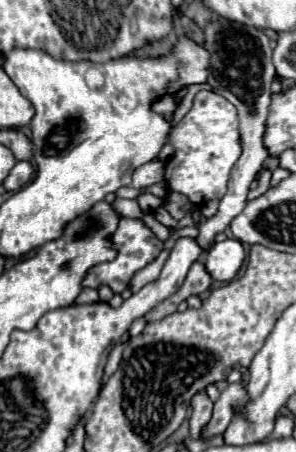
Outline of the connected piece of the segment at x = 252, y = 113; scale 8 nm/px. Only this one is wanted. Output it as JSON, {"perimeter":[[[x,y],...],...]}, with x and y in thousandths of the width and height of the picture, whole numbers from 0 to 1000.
{"perimeter":[[[747,40],[699,53],[693,106],[713,115],[713,133],[726,133],[726,159],[713,164],[706,190],[720,195],[726,208],[767,217],[801,239],[807,301],[821,323],[821,336],[780,376],[767,429],[740,447],[740,469],[672,504],[672,540],[686,540],[686,549],[706,549],[706,540],[720,535],[720,522],[753,513],[767,496],[780,491],[780,478],[801,478],[821,465],[821,451],[834,447],[841,412],[868,394],[875,376],[889,376],[889,358],[909,345],[902,323],[889,319],[889,296],[895,296],[895,270],[902,270],[909,230],[916,230],[909,195],[929,173],[929,146],[916,137],[922,106],[895,71],[780,49],[780,44]]]}

